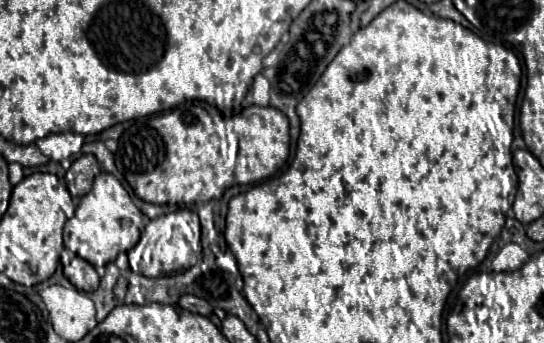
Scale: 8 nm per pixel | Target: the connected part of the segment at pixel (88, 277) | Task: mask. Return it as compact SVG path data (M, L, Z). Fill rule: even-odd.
M64 251L62 253L62 267L64 267L66 279L76 289L86 291L86 293L92 293L92 291L98 289L100 277L98 277L98 273L94 271L94 267L88 261L84 261L84 259L80 259L80 257Z

